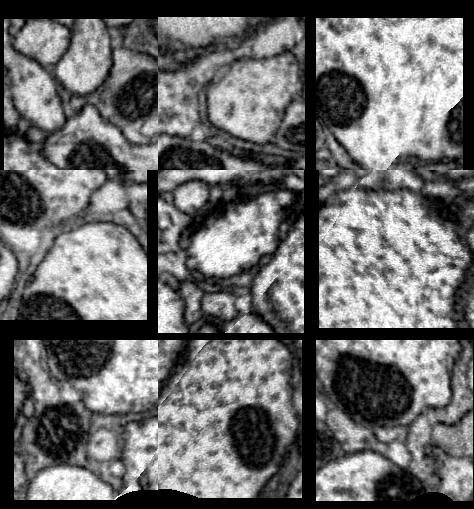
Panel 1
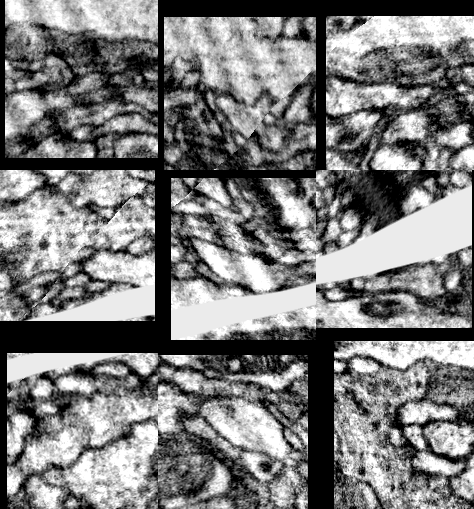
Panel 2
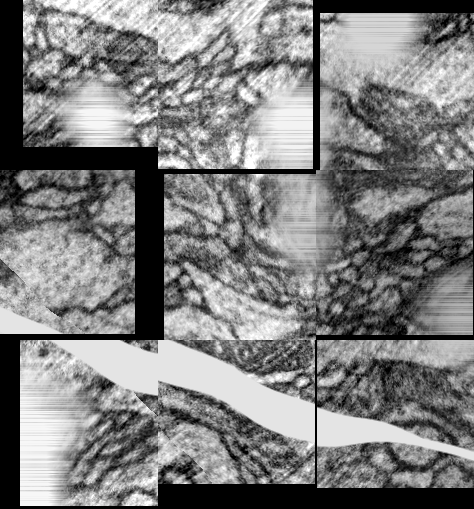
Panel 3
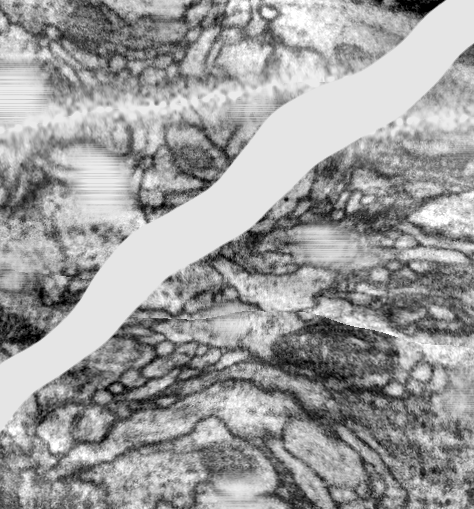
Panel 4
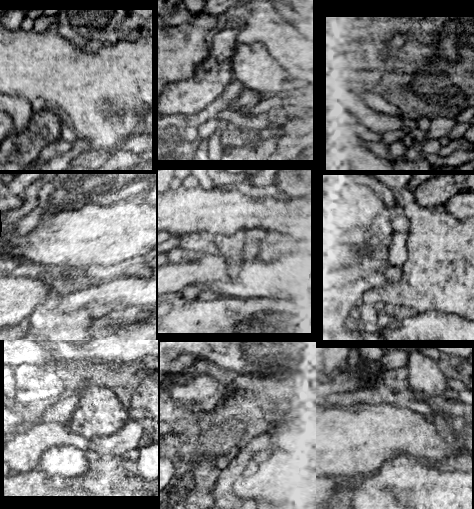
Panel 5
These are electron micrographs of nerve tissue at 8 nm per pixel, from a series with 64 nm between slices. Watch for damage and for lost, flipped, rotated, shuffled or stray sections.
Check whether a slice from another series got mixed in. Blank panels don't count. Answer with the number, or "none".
1

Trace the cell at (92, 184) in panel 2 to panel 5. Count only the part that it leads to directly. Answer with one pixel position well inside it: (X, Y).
(359, 204)

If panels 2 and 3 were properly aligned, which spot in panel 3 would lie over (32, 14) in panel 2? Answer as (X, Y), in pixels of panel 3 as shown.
(79, 7)

